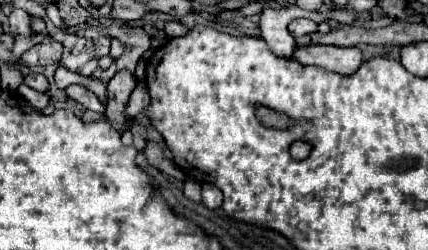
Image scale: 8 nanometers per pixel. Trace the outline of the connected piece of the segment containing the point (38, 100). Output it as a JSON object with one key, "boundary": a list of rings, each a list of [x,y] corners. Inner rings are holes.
{"boundary":[[[24,83],[18,87],[17,93],[25,101],[31,104],[33,108],[39,111],[42,111],[48,105],[51,99],[51,95],[49,94],[49,92],[39,93],[26,86]]]}

